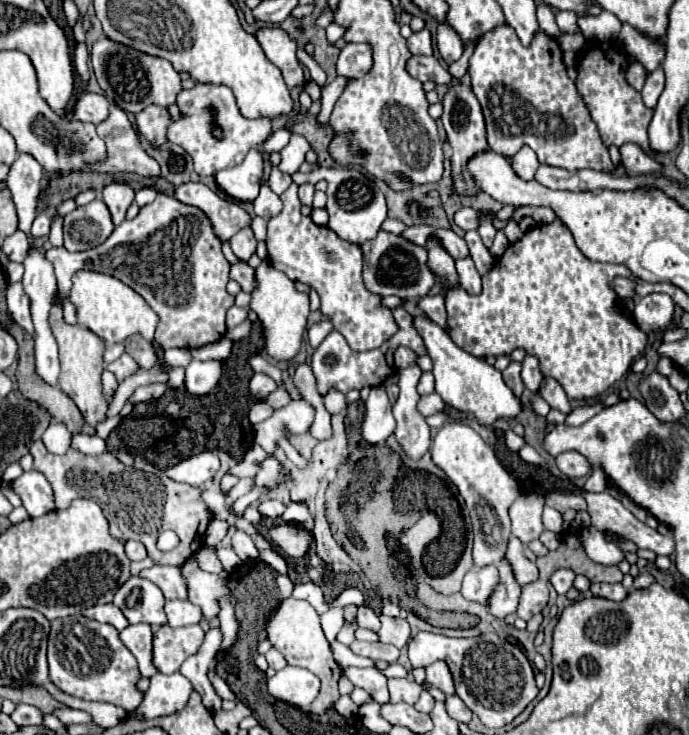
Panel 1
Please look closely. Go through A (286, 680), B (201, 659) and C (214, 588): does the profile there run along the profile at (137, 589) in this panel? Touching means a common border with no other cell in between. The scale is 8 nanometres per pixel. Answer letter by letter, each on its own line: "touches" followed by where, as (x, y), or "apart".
A: apart
B: apart
C: apart

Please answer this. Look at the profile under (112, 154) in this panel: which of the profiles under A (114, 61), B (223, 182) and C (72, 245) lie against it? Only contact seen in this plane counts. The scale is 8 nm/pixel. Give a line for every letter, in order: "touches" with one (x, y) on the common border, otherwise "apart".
A: touches (119, 107)
B: apart
C: apart

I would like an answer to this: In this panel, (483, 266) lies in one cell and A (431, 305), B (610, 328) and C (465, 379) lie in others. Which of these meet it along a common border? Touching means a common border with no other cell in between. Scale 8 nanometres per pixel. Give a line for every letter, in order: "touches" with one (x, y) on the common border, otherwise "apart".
A: apart
B: touches (491, 268)
C: apart

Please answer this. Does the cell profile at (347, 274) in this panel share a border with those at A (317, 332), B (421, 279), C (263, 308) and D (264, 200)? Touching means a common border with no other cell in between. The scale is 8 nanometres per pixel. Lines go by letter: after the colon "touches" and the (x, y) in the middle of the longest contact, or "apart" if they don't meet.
A: touches (331, 322)
B: touches (361, 275)
C: touches (280, 270)
D: touches (279, 211)

